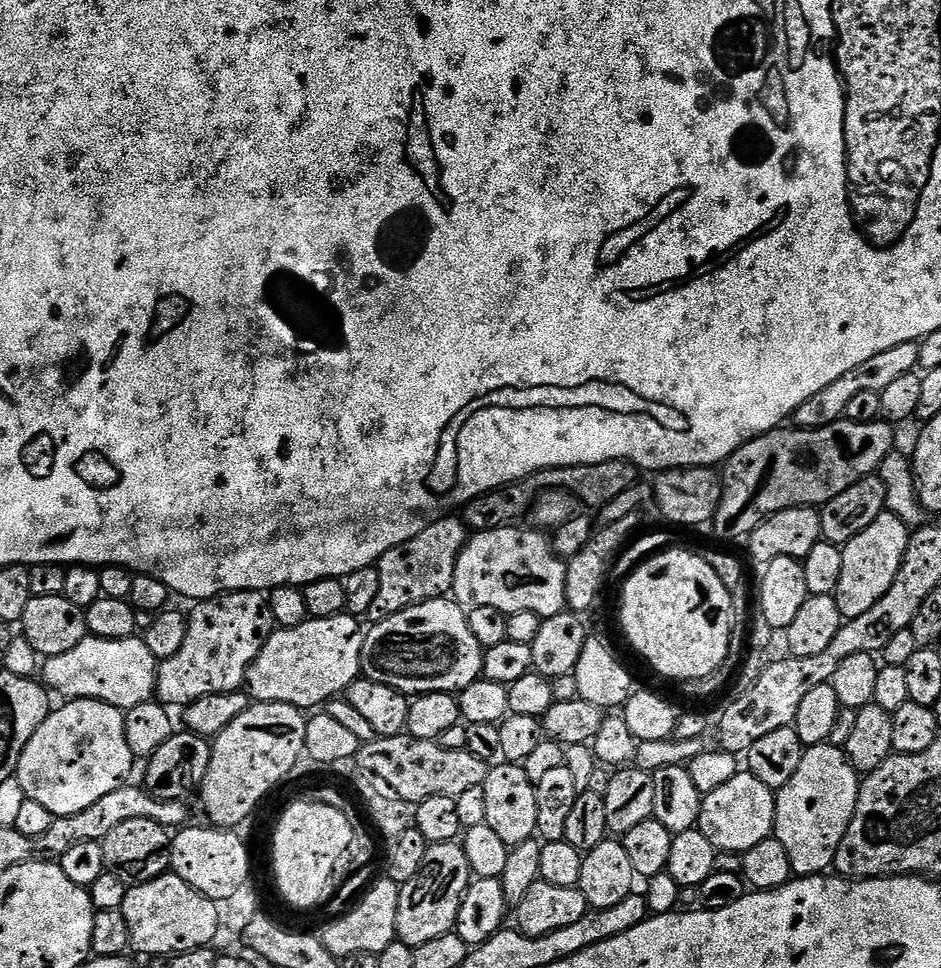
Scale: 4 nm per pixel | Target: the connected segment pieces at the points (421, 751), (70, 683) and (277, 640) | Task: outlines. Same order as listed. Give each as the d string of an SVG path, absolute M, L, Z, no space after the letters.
M407 734L398 736L382 736L375 740L361 743L360 752L356 755L355 763L361 764L365 773L376 776L385 784L390 786L397 796L406 802L417 805L426 798L438 798L439 796L457 796L473 786L484 786L488 777L489 761L470 754L467 748L450 750L444 748L434 740L419 740Z
M89 634L74 649L66 654L47 657L43 664L41 679L45 687L66 700L104 701L125 712L149 703L155 695L158 662L138 636L110 640Z
M341 614L317 620L309 618L302 626L293 628L277 627L248 671L249 697L261 704L282 702L301 710L316 710L337 699L362 676L360 663L365 629L360 628L360 624L357 617Z

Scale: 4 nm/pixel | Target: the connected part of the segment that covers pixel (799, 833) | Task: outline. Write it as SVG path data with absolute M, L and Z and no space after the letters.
M829 742L804 749L798 774L794 774L794 778L790 778L790 782L786 782L786 786L782 786L776 792L774 839L782 842L782 846L786 846L790 854L790 866L797 877L819 876L827 873L835 865L836 848L842 842L842 838L846 838L846 830L854 818L860 782L861 777L848 760L843 748L836 748Z

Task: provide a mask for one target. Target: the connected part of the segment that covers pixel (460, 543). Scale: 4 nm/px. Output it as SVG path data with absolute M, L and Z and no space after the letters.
M449 514L438 522L426 526L422 534L414 534L410 542L394 546L374 567L378 570L379 589L367 614L369 621L385 620L402 610L427 600L438 600L447 597L452 590L454 570L458 558L468 542L470 530L459 515Z

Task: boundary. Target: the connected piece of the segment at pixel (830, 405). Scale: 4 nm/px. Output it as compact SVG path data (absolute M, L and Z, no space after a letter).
M902 342L902 346L894 346L894 350L882 350L882 354L874 354L870 362L866 362L861 368L856 368L850 374L842 374L838 382L830 382L826 390L818 390L814 398L806 398L802 406L794 413L794 424L797 428L821 428L827 424L833 424L844 419L846 406L856 395L862 394L862 390L874 390L881 392L890 386L890 382L902 378L902 374L910 374L920 368L920 345L917 342Z

